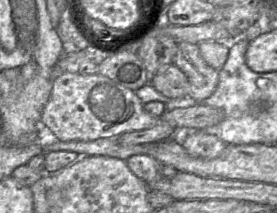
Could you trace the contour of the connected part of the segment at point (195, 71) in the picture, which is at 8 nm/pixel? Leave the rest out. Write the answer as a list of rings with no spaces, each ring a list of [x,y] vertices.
[[[178,42],[173,65],[187,77],[189,87],[186,100],[203,103],[213,94],[218,85],[218,71],[204,61],[197,44]]]

